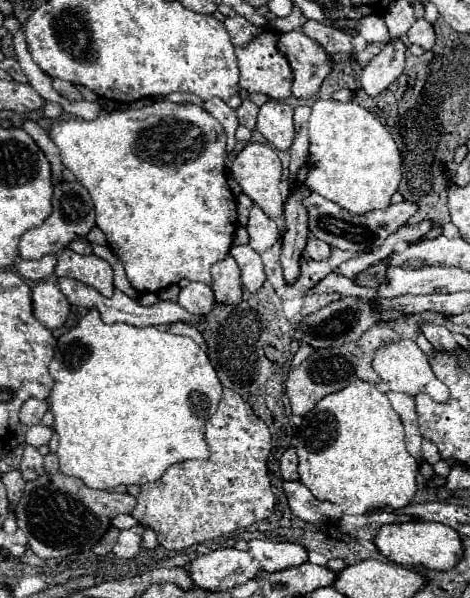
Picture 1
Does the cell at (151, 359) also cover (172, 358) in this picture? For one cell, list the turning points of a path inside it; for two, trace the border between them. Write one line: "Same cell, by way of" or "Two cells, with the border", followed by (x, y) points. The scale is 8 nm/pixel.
Same cell, by way of (161, 354)

